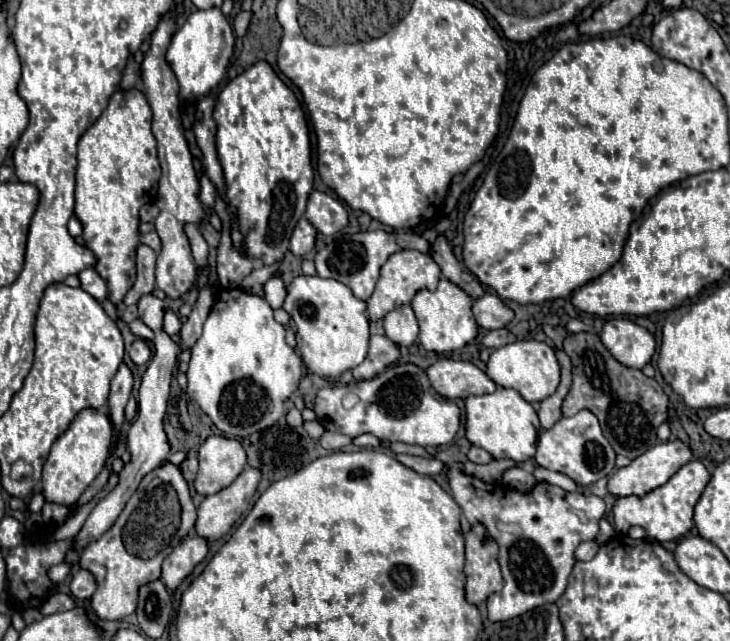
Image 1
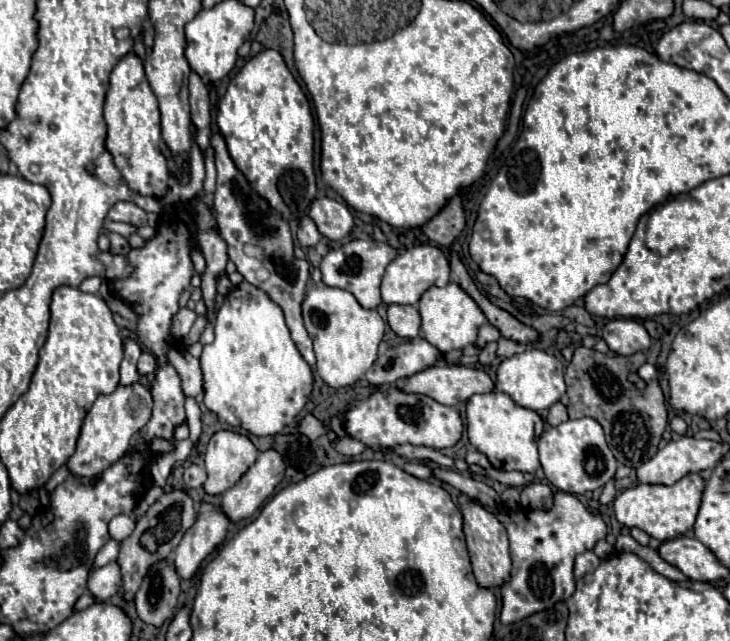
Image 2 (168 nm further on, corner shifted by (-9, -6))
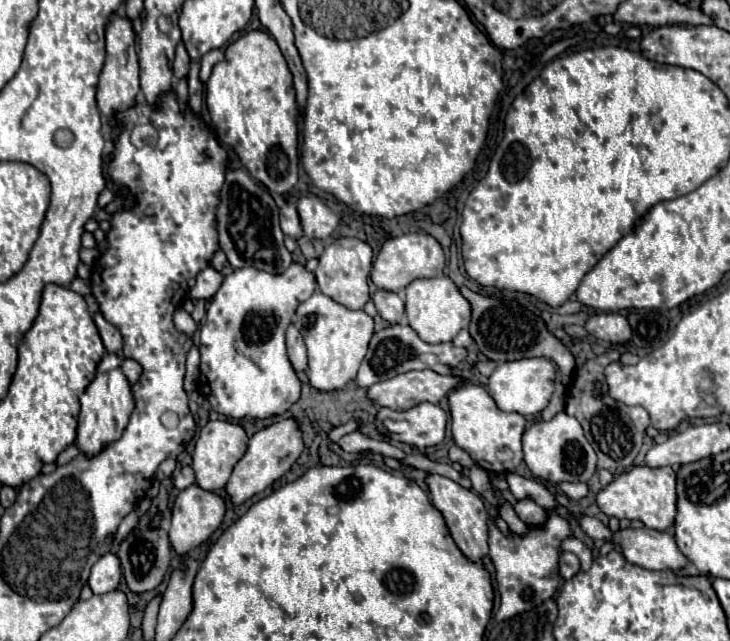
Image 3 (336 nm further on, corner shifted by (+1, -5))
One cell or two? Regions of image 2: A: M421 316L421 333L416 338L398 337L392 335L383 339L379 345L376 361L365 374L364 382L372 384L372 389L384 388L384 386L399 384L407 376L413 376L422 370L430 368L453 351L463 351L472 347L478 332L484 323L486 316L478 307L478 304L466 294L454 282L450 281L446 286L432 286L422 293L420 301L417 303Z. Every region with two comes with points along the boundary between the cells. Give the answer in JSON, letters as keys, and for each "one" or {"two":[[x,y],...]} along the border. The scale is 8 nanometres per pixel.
{"A":{"two":[[421,336],[427,339],[443,355]]}}

